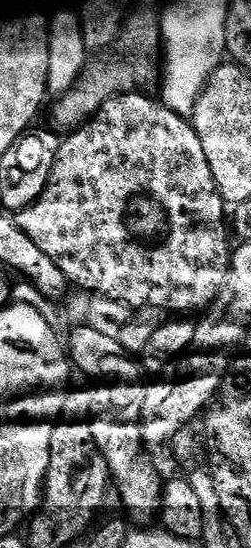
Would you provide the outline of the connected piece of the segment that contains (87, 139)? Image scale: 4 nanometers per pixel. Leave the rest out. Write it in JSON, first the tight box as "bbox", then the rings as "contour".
{"bbox":[16,92,232,314],"contour":[[[129,92],[104,102],[101,112],[97,112],[83,128],[69,133],[59,143],[56,166],[52,166],[52,174],[48,178],[44,194],[40,194],[40,198],[32,202],[32,206],[17,213],[16,219],[20,230],[24,230],[24,234],[28,234],[28,238],[32,238],[32,242],[36,242],[36,246],[40,246],[40,250],[44,250],[44,254],[48,254],[48,258],[52,258],[52,262],[56,262],[56,266],[64,270],[67,281],[75,289],[96,296],[116,298],[116,302],[124,302],[131,310],[139,308],[166,310],[169,309],[169,304],[174,304],[175,310],[178,311],[175,313],[194,314],[190,312],[196,311],[197,308],[206,310],[213,305],[214,299],[228,278],[229,268],[232,265],[231,237],[228,235],[228,205],[216,186],[216,178],[212,178],[212,166],[208,166],[208,157],[204,154],[204,146],[200,146],[200,138],[193,123],[157,99],[154,100],[149,100],[142,92]]]}

